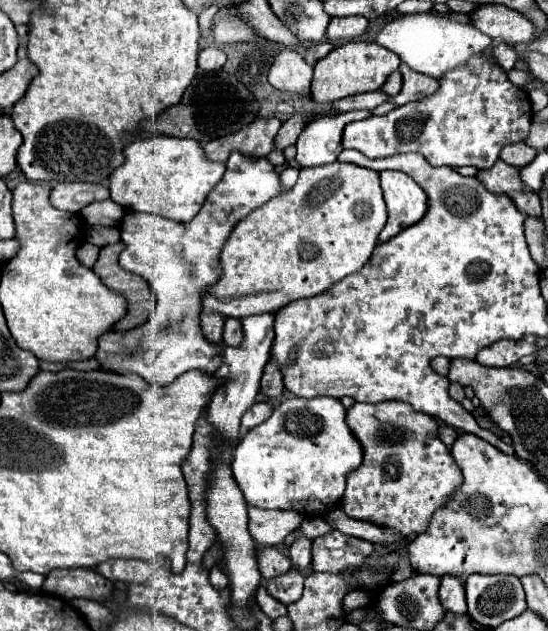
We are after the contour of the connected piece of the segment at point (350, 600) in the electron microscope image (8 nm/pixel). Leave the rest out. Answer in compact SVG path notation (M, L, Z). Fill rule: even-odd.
M353 589L353 591L349 591L347 595L345 595L345 599L343 599L343 609L349 613L351 609L357 609L357 607L367 607L367 605L371 605L371 601L369 601L369 595L363 591L363 589Z

